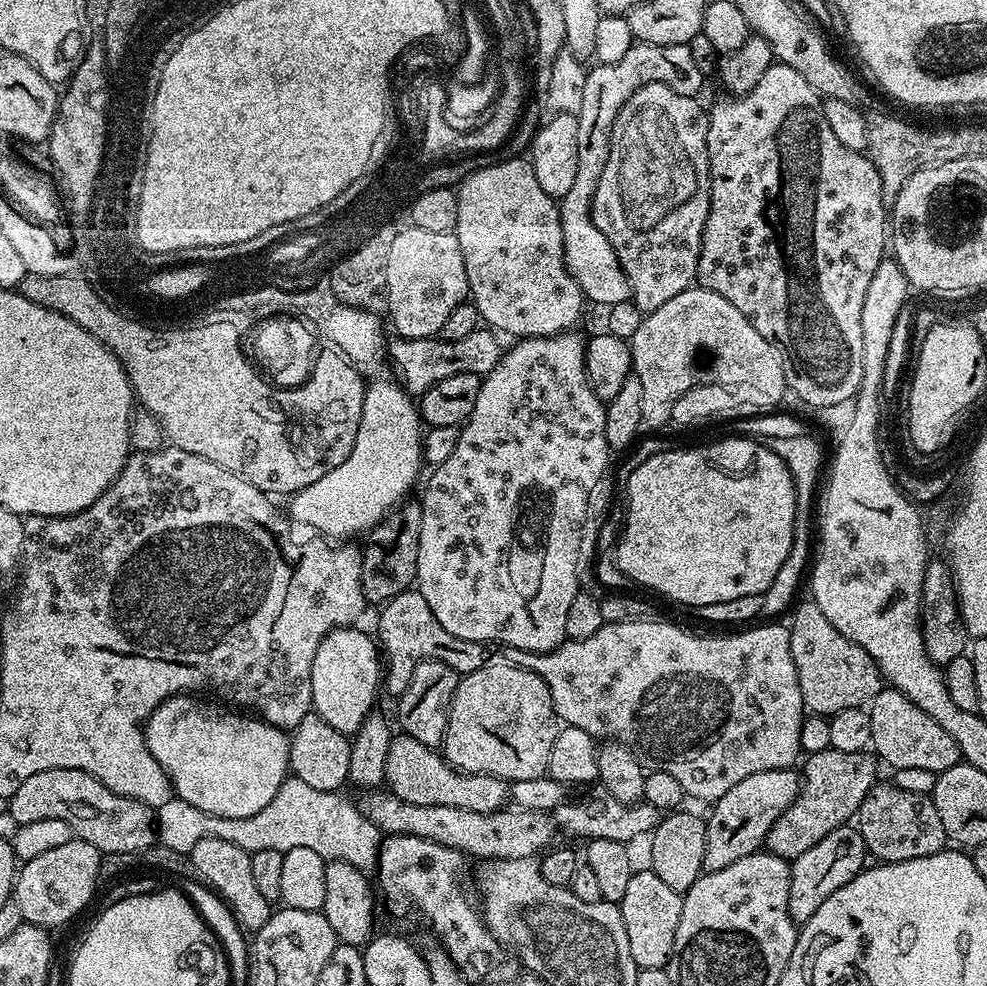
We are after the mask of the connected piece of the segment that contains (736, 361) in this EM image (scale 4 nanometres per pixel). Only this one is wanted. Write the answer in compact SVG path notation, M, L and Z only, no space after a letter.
M693 286L685 290L682 294L674 294L674 298L670 298L670 302L662 302L662 306L658 306L658 310L647 313L643 317L641 325L630 339L630 347L632 350L632 370L638 378L638 382L642 382L642 418L647 427L664 430L667 424L692 424L695 420L704 420L707 416L716 416L719 412L734 412L738 408L749 408L747 411L752 414L768 414L773 410L779 409L780 404L784 400L784 392L786 396L786 385L784 382L784 357L780 355L780 349L776 345L766 342L766 338L762 338L762 334L758 334L758 330L754 330L754 326L750 326L750 322L738 310L734 310L734 306L730 306L730 302L726 302L726 298L722 298L722 294L714 294L710 290L699 286Z

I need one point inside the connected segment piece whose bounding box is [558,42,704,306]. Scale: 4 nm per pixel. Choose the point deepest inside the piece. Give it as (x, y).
(590, 259)

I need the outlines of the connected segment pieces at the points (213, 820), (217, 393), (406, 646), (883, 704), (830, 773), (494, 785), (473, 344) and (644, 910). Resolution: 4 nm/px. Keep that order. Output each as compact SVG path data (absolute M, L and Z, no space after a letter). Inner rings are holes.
M294 775L285 778L282 786L278 786L278 794L258 814L250 814L250 818L218 818L218 814L206 814L206 810L174 798L155 809L154 819L159 843L185 854L190 854L202 838L226 838L226 842L234 842L234 846L242 846L242 850L251 853L258 850L286 853L294 846L307 846L322 854L325 862L350 862L350 866L361 870L375 869L380 859L382 833L357 805L355 808L340 792L314 790L314 786Z
M29 272L22 278L18 291L30 298L30 302L38 302L38 306L46 306L78 322L82 330L94 334L102 346L109 348L120 359L124 373L132 384L135 399L145 411L154 416L171 447L190 450L190 454L198 454L230 470L230 474L238 474L262 493L298 493L306 486L318 482L322 474L330 474L333 465L342 466L342 462L353 455L354 451L349 445L358 442L366 380L352 361L336 350L331 350L319 359L315 367L316 375L308 388L304 389L304 394L308 392L310 396L322 392L326 400L332 394L332 400L344 406L340 408L338 418L320 416L316 448L330 448L330 452L312 450L308 454L296 454L290 452L288 446L274 446L272 442L272 426L274 422L282 424L284 412L278 410L280 400L272 402L274 412L270 412L270 398L266 398L266 388L256 376L252 376L237 351L233 321L227 320L191 332L172 332L165 338L149 334L148 329L120 319L111 308L104 307L93 296L90 282L84 281L79 274Z
M409 590L398 594L379 609L380 636L378 644L386 657L386 675L382 684L392 698L399 698L404 693L410 678L414 674L414 666L419 660L437 660L446 662L458 674L473 672L489 663L489 649L478 642L470 642L466 638L454 638L454 634L446 634L434 618L430 606L426 606L426 598L418 590Z
M881 687L870 705L870 730L872 731L871 751L881 761L889 764L892 770L930 770L942 773L950 770L950 766L961 763L960 747L926 714L916 706L910 698L906 698L896 688ZM884 759L884 760L883 760Z
M825 748L807 757L808 765L802 771L802 783L796 801L770 826L763 847L786 861L794 861L798 854L806 854L814 842L822 842L835 828L843 828L855 817L866 794L877 783L878 760L871 751L843 752Z
M403 734L392 737L384 771L387 791L414 806L458 806L458 810L478 810L478 814L499 812L509 803L509 781L482 774L461 772L452 767L437 749Z
M484 326L476 328L474 334L466 334L466 338L458 338L458 342L439 338L392 338L386 344L386 360L390 365L391 375L405 392L422 394L430 390L430 386L442 382L442 378L450 378L450 374L469 372L481 378L487 376L490 370L494 370L494 366L498 366L500 357L506 351L505 345L500 345L499 339L501 340L501 337L495 331Z
M650 870L633 871L626 885L626 895L620 899L618 907L626 926L626 938L630 942L630 958L634 958L637 969L667 965L674 950L674 934L678 934L678 918L682 918L683 905L683 895L670 890L658 874Z

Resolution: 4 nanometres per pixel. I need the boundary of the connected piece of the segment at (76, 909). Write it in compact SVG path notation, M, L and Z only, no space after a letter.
M72 839L38 858L30 858L19 865L14 885L14 907L25 924L55 930L68 924L88 903L96 892L96 880L101 879L101 852L90 842Z

